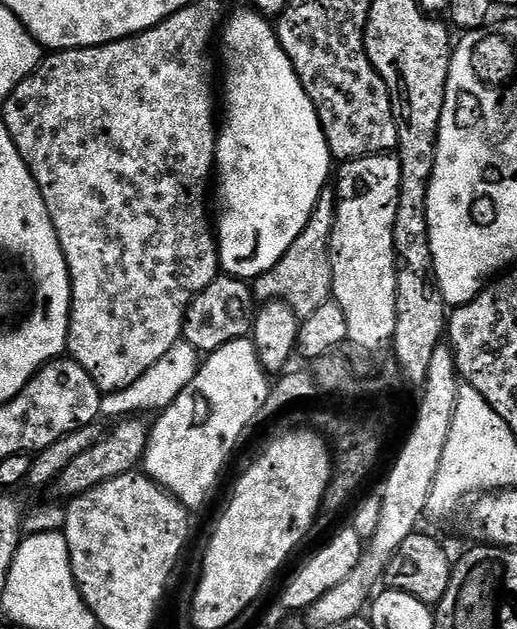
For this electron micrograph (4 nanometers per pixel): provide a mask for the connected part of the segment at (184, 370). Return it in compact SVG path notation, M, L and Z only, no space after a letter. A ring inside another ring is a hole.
M183 340L171 344L171 349L160 360L155 360L155 364L151 364L151 368L147 368L147 372L143 372L139 380L127 384L127 388L122 390L102 393L100 417L124 420L130 416L146 416L145 414L152 415L166 410L177 399L179 392L183 392L183 388L187 388L187 384L195 380L202 361L202 355L191 344Z

